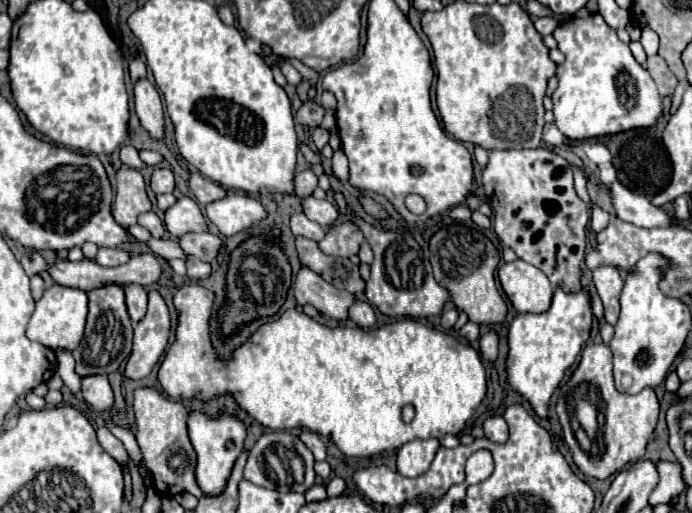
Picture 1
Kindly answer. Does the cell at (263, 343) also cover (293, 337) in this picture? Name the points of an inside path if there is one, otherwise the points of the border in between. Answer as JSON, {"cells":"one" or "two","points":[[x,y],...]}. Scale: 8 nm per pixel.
{"cells":"one","points":[[278,336]]}

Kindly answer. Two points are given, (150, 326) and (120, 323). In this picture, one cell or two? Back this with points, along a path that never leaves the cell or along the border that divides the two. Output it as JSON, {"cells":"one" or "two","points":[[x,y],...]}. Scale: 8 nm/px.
{"cells":"two","points":[[126,363],[129,360],[129,357],[131,356],[132,346],[134,345],[133,325]]}

